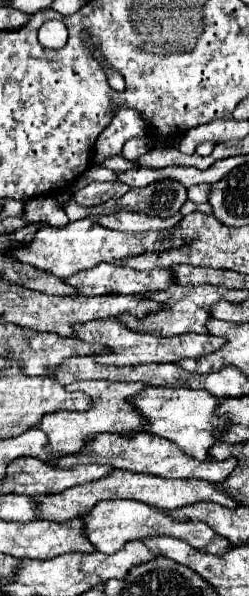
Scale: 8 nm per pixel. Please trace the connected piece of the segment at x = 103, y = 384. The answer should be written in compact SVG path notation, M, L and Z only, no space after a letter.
M74 381L68 385L68 391L82 391L92 399L92 407L88 411L56 411L52 415L44 415L36 427L40 427L48 435L48 449L60 451L62 455L76 453L84 449L84 441L98 433L136 433L142 431L146 421L138 415L138 411L128 403L128 397L146 389L144 383L114 383L114 381Z

